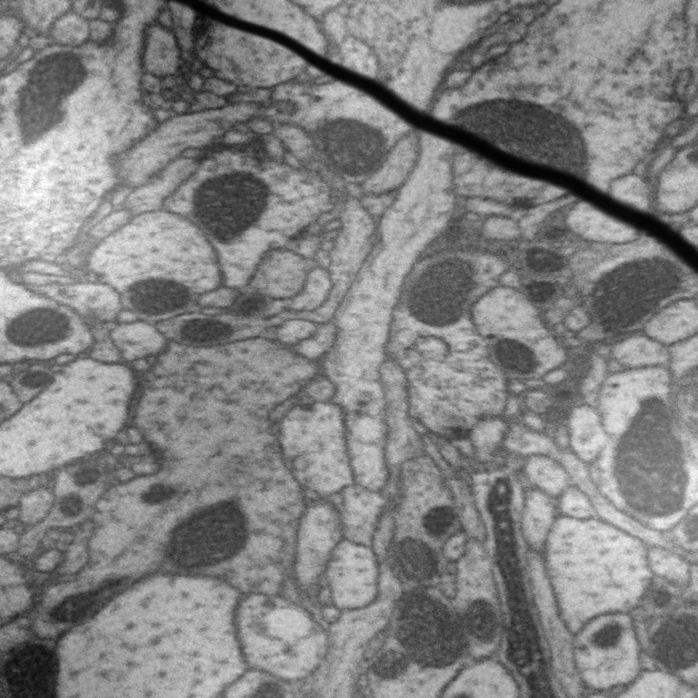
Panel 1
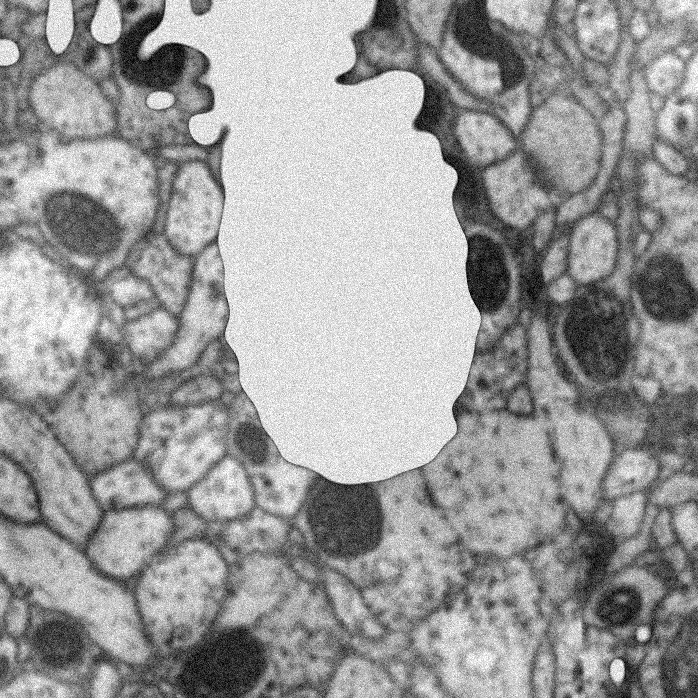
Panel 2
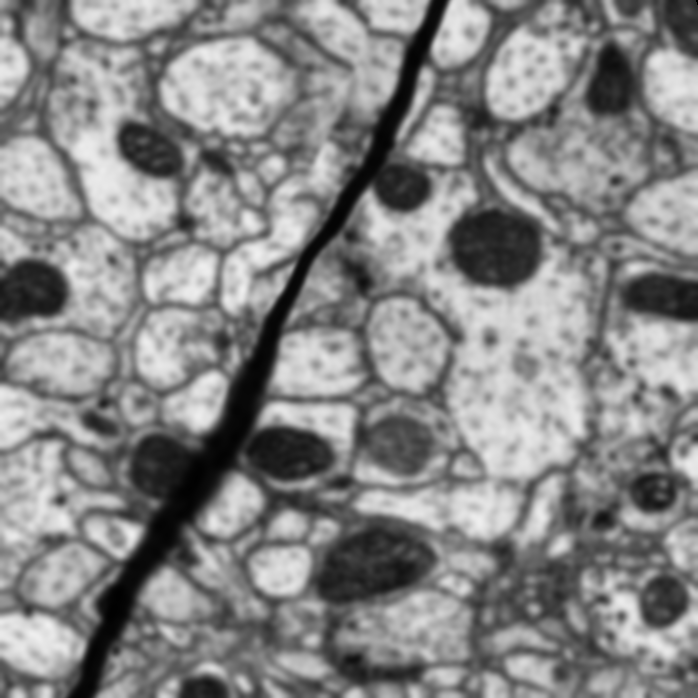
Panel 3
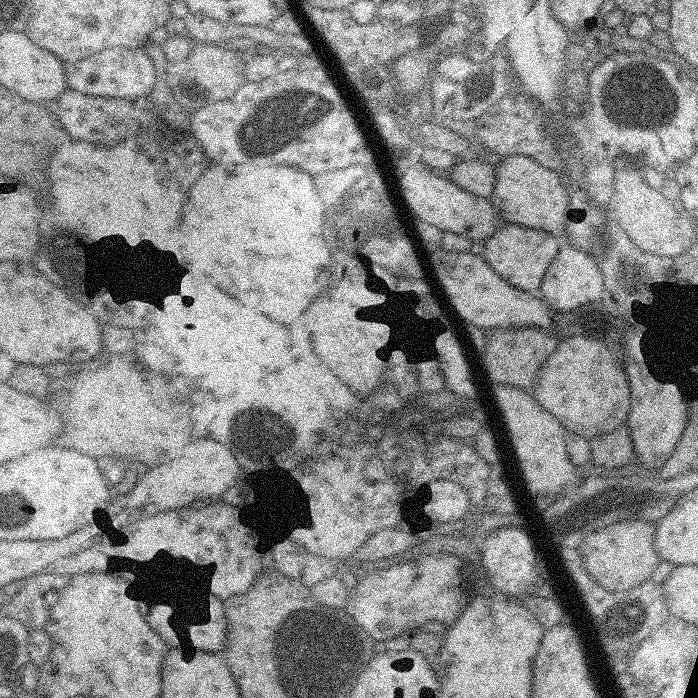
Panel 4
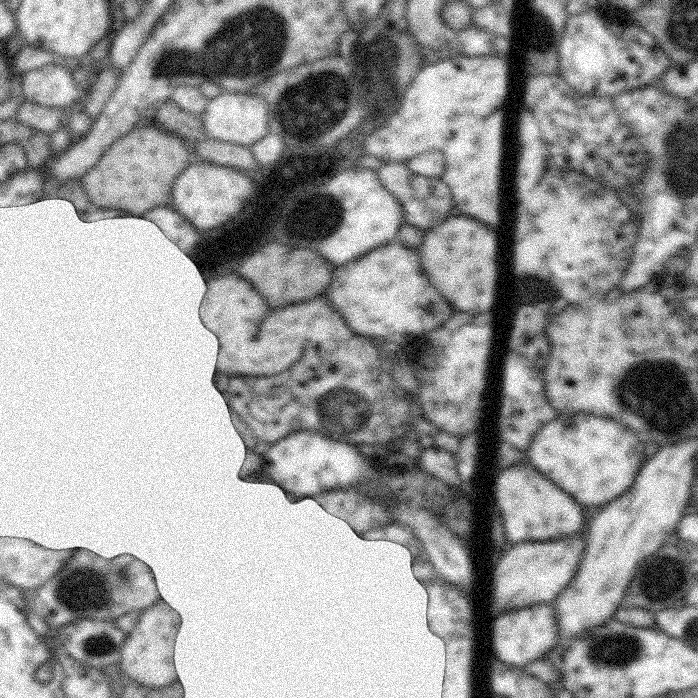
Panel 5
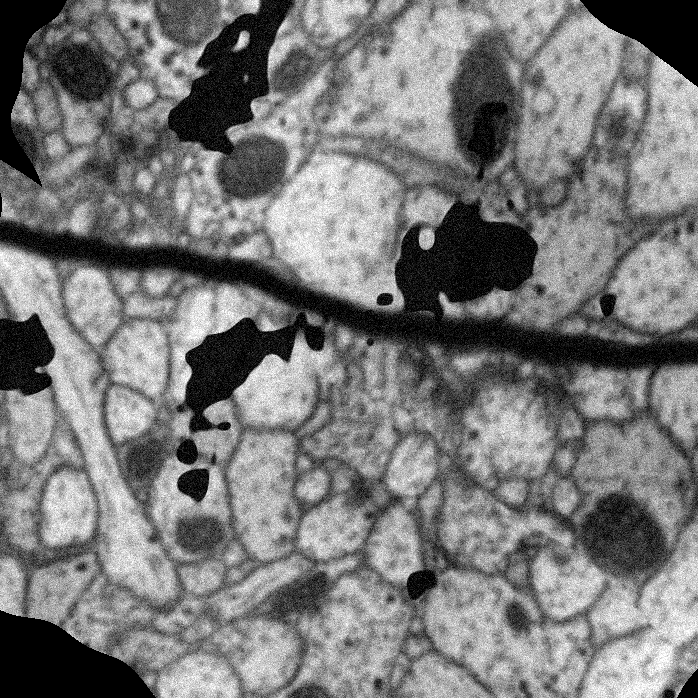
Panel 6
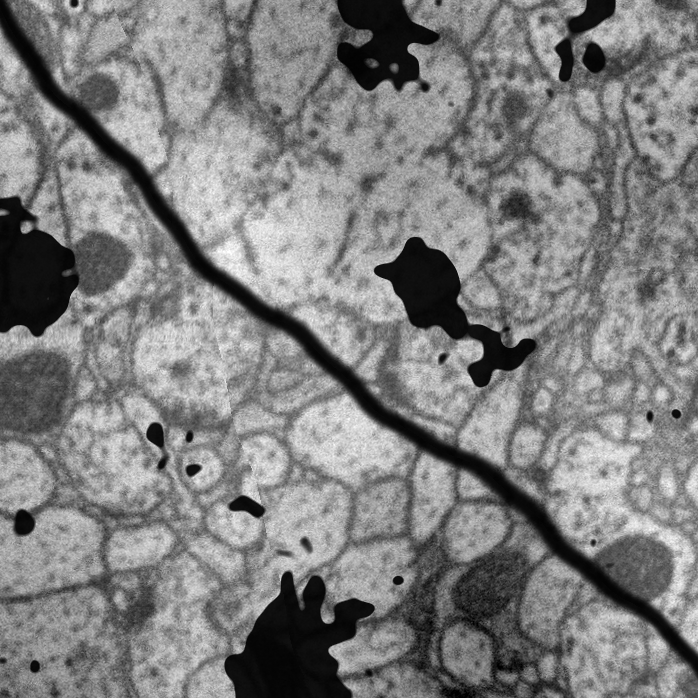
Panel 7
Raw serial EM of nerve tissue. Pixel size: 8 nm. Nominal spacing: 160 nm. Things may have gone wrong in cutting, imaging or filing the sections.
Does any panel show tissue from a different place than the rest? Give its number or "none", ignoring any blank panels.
1

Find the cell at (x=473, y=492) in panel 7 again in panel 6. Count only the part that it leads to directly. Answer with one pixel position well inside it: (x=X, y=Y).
(x=138, y=355)

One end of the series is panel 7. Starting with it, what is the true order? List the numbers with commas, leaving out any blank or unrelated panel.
7, 4, 6, 3, 2, 5

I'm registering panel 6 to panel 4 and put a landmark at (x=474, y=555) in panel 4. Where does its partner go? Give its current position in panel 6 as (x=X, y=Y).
(x=427, y=544)

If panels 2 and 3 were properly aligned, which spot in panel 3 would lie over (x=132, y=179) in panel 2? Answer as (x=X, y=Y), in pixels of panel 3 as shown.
(x=146, y=226)

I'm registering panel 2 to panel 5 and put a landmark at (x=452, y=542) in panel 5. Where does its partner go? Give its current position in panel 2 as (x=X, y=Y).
(x=141, y=391)

